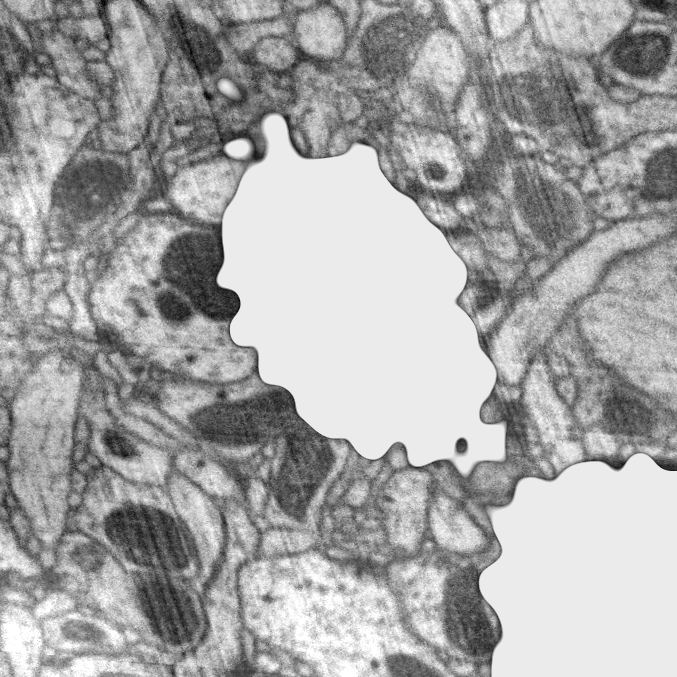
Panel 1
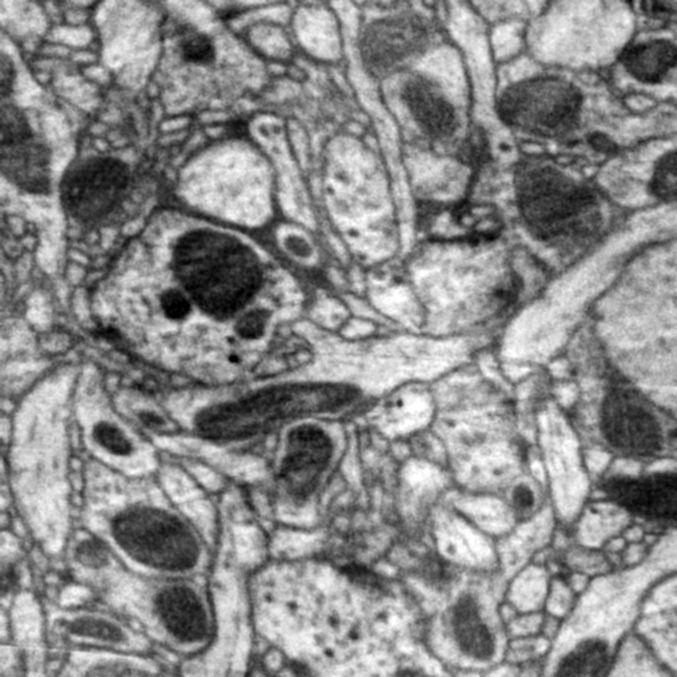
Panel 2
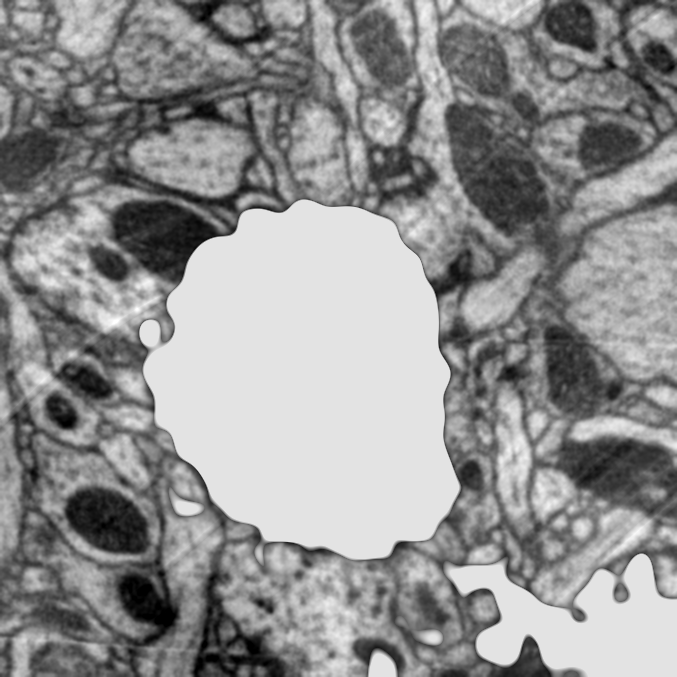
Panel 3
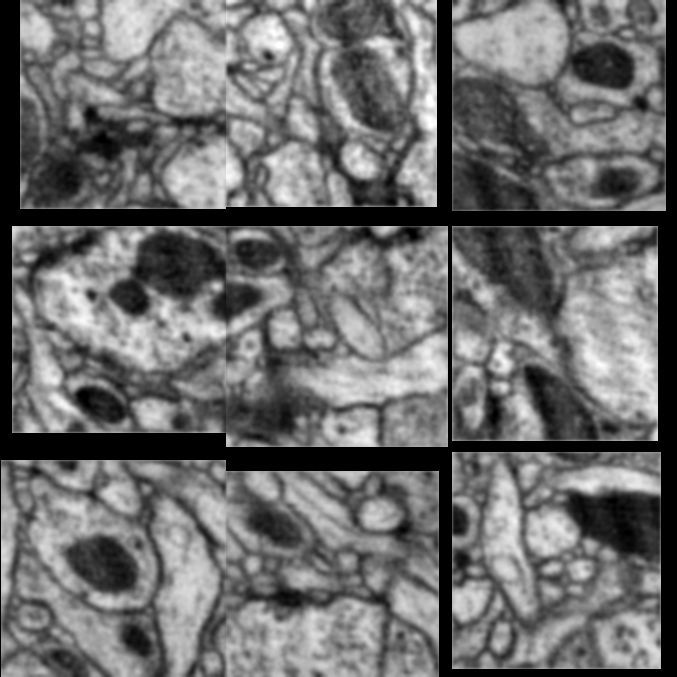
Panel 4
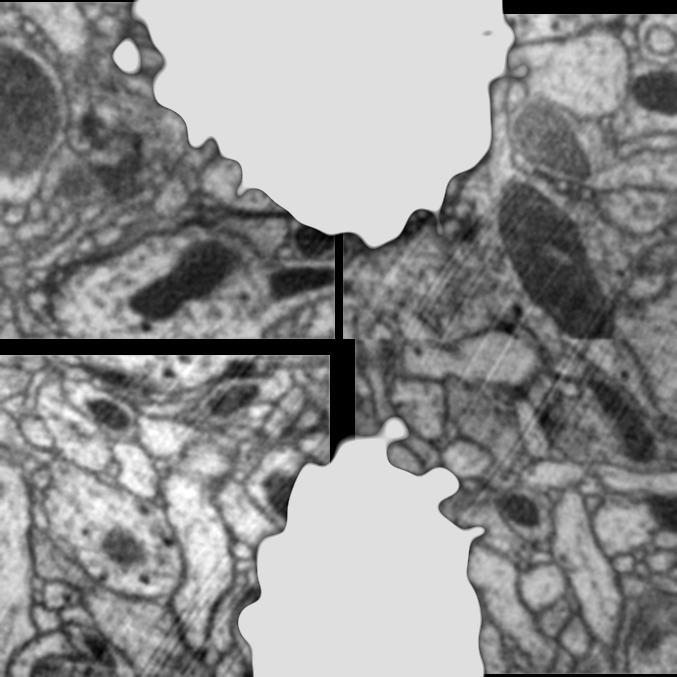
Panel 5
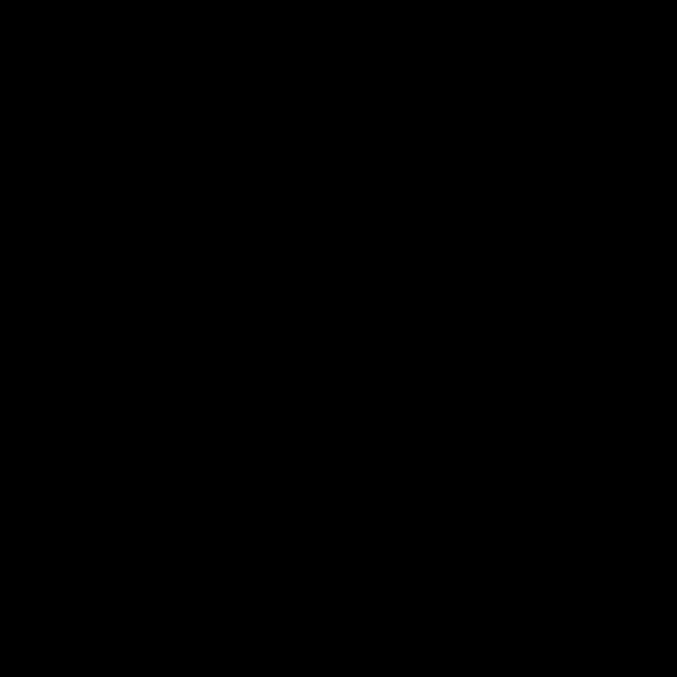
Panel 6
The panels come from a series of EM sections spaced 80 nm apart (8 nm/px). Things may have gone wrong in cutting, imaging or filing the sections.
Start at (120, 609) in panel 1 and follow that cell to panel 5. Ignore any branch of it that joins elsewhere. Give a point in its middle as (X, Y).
(149, 633)

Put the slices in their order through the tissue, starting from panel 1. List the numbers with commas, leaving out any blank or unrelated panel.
1, 2, 3, 4, 5

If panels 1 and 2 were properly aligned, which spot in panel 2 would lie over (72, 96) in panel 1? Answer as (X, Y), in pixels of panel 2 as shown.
(64, 101)

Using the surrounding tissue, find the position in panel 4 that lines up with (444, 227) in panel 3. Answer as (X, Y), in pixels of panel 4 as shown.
(438, 270)

